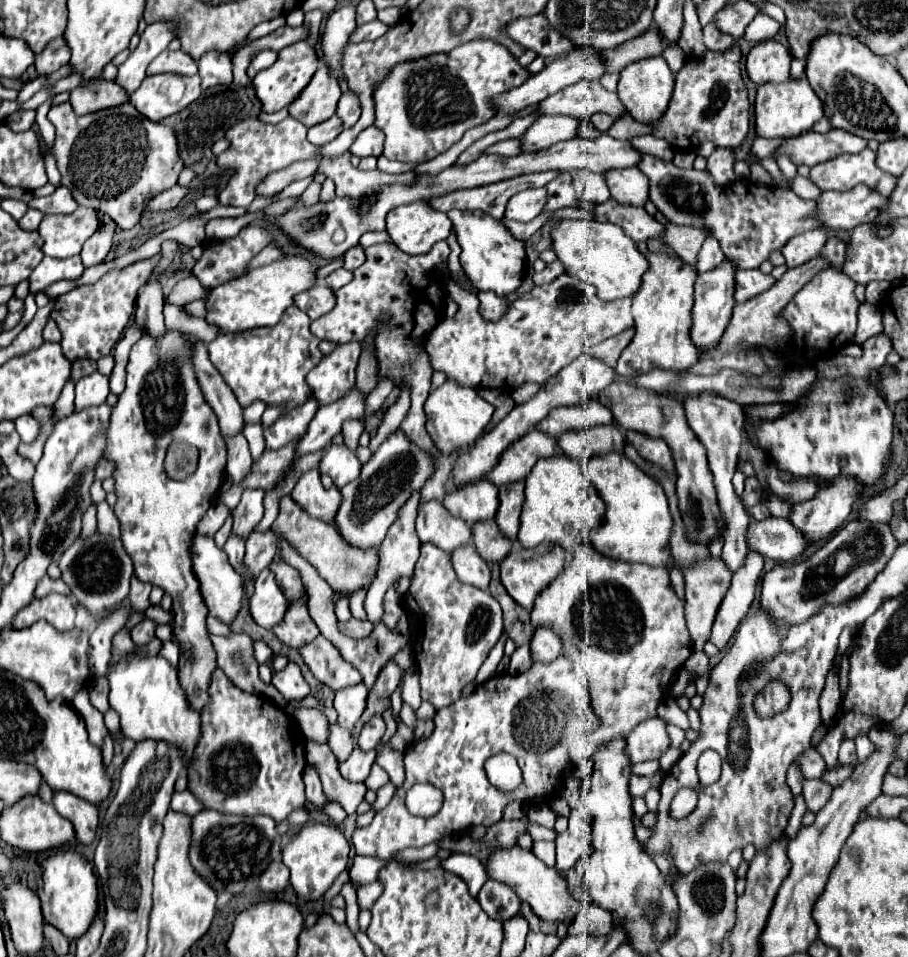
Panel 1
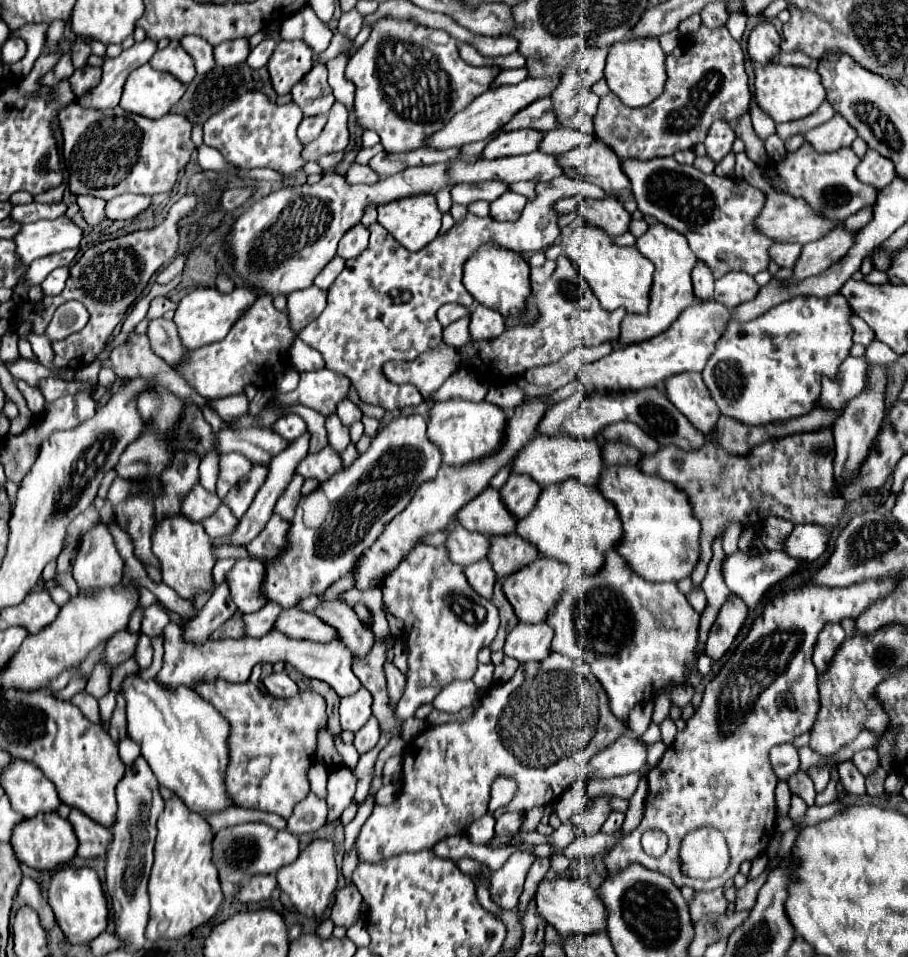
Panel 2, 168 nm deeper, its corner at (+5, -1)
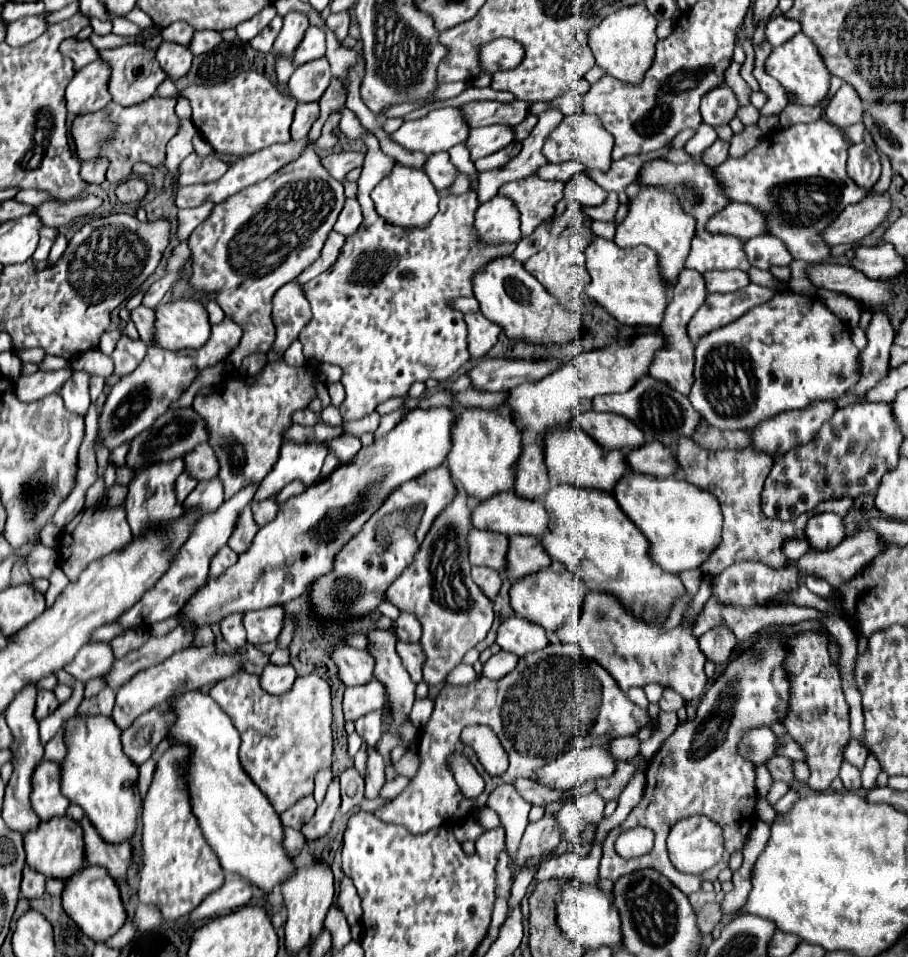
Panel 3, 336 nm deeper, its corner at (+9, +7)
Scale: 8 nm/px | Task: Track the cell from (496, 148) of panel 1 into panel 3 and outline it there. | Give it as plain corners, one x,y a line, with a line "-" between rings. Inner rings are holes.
338,151
336,155
332,155
332,161
328,157
330,155
321,158
321,163
328,169
328,173
338,181
342,181
348,171
362,167
362,163
364,163
364,153
356,153
356,151

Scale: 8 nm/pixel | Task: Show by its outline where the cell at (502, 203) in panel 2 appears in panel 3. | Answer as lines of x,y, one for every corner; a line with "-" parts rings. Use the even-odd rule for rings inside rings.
496,195
484,205
478,207
476,211
476,233
482,237
486,243
504,243
504,241
518,241
520,239
520,213
516,213
516,205
504,197

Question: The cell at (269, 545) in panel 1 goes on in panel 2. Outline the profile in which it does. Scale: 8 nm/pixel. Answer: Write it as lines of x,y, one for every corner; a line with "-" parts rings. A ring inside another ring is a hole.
222,583
212,593
212,597
206,603
206,607
192,621
188,621
186,627
182,629
184,641
198,643
198,645
202,641
208,641
208,637
212,635
212,631
216,631
234,613
236,613
236,605
234,605
234,601
230,597
230,591
228,591
226,583

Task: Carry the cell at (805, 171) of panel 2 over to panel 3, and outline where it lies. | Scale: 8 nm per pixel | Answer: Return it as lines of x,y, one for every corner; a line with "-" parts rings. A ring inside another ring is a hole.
818,119
764,135
752,151
740,159
726,159
714,173
728,187
732,201
754,205
766,213
768,233
780,237
794,259
814,263
830,253
826,245
820,245
820,233
846,205
858,203
866,195
866,189
856,185
846,173
848,149
850,141
844,133

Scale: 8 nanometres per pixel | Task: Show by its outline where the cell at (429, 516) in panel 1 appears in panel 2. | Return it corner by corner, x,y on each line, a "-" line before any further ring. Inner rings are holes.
462,525
454,529
450,539
446,541
446,547
450,551
452,561
458,565
470,565
482,559
488,559
490,553
490,539
484,537
482,533
472,533
466,531

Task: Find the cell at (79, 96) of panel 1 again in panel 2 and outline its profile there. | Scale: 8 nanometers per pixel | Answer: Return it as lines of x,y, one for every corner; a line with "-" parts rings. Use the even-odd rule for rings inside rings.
86,65
86,67
82,67
82,69
76,69
76,71
72,73
72,77
70,77
74,95
76,95
76,97
82,97
86,91
90,91
94,85
98,85
100,75
102,75
102,69
100,69
100,67

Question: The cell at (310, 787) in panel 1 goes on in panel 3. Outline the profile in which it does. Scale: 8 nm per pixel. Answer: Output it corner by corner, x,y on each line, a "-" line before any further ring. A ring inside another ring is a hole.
304,797
300,799
296,805
292,805
290,809
286,809
280,819
282,819
282,825
284,827
292,827
292,829
302,829
312,817
314,817
314,811
316,811
316,801
314,797

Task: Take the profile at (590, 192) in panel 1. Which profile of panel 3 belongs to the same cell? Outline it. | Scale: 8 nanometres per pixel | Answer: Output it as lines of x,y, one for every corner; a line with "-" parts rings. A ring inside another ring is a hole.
530,175
502,185
498,193
508,195
516,203
522,219
522,237
528,237
542,219
554,215
554,205
564,197
564,183

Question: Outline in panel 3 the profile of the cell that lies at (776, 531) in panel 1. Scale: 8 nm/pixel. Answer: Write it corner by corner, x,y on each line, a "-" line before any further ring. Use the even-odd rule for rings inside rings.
818,513
806,525
806,541
814,551
836,547
844,539
842,517
834,513

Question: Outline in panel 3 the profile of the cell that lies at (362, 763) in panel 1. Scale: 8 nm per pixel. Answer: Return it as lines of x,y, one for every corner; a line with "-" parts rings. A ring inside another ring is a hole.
332,779
324,803
318,805
314,817
302,829
304,837
306,839
318,839
318,837
326,835
334,817
336,817
336,813
340,811
340,803
342,803
340,801
340,783
338,783
338,779

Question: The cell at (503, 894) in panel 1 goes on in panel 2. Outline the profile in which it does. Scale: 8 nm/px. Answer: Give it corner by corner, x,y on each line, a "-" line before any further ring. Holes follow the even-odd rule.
514,851
502,869
492,873
490,895
492,901
504,909
516,909
518,897
522,893
522,885
528,869
536,861
536,855
530,851

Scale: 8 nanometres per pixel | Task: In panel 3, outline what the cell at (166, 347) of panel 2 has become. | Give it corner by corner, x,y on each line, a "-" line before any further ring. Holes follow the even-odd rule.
144,305
136,307
132,313
130,313
138,333
140,333
140,339
148,345
148,347
156,347
156,337
154,337
154,321
156,321
156,311
154,309
148,309

